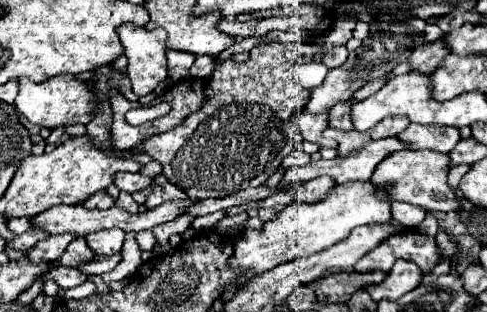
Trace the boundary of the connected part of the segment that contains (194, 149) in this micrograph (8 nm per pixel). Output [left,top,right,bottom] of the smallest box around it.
[138,45,310,201]

